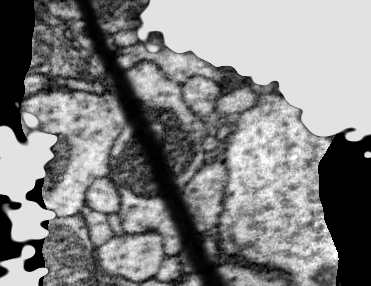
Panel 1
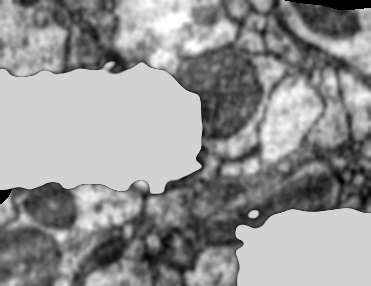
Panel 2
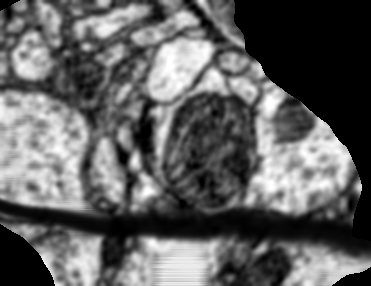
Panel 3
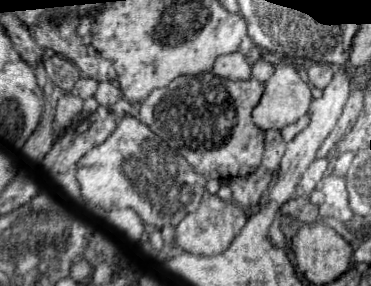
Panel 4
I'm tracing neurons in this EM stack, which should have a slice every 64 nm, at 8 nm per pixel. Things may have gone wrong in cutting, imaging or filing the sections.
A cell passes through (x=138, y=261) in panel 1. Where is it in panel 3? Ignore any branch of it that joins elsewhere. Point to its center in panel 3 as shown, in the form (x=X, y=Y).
(x=177, y=63)

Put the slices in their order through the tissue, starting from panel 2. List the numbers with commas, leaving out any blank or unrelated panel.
2, 3, 4, 1

